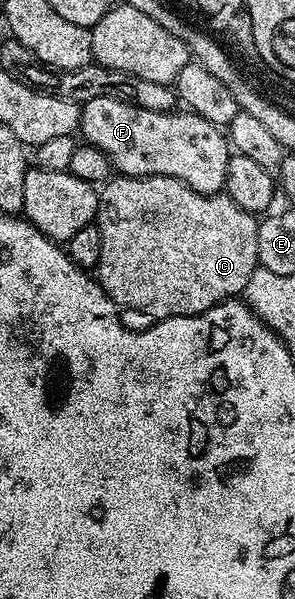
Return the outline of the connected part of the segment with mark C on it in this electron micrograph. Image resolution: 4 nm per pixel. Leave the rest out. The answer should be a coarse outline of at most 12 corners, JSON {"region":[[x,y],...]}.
{"region":[[113,176],[95,271],[186,318],[244,295],[258,219],[228,194]]}

